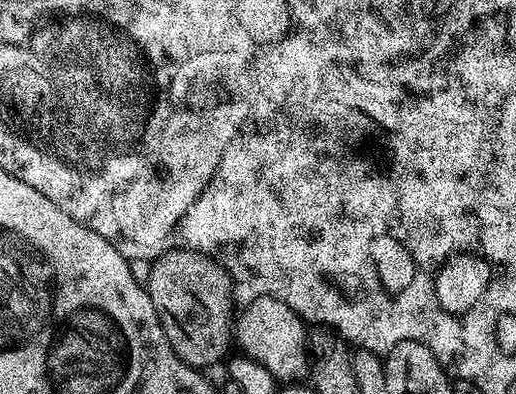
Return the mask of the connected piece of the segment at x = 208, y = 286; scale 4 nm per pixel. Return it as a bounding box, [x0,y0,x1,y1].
[146,250,232,370]

